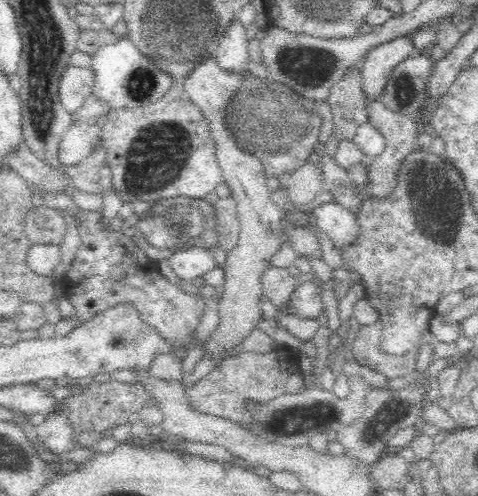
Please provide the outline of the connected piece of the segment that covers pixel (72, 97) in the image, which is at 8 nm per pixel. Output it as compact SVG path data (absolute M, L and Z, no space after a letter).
M72 64L65 68L59 84L59 98L68 113L80 112L85 100L92 94L94 72L88 67Z

